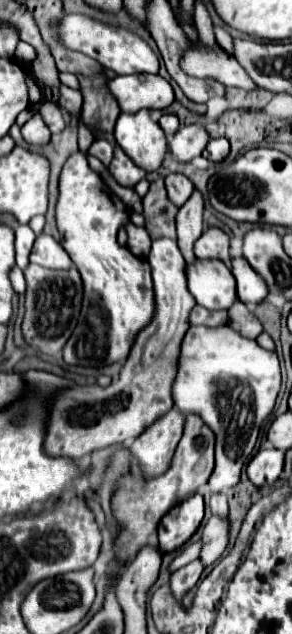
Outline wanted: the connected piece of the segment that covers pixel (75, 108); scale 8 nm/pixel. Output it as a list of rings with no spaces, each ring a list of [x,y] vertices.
[[[61,86],[61,98],[59,98],[59,106],[63,106],[71,116],[79,116],[81,114],[81,106],[83,106],[83,96],[79,90],[73,90],[69,86]]]

